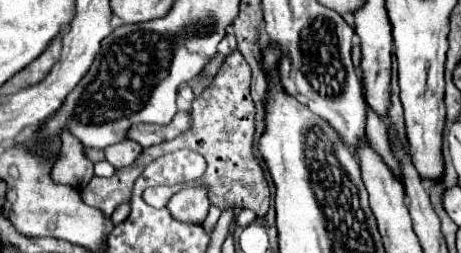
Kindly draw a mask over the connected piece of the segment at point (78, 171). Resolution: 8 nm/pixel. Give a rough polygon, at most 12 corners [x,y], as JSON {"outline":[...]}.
{"outline":[[67,130],[53,168],[53,180],[85,188],[93,162]]}

